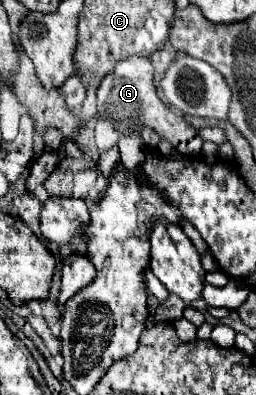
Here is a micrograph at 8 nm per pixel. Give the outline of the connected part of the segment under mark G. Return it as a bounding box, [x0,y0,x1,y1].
[97,56,203,158]

